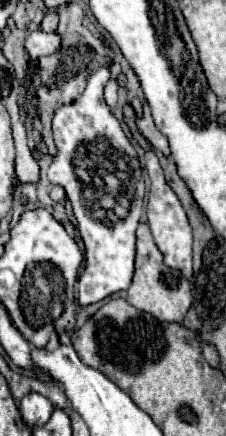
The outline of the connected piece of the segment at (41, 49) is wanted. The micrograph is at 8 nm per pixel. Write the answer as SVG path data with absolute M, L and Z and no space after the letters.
M37 30L25 38L25 50L33 60L37 60L39 56L49 56L51 52L57 52L59 48L61 48L61 40L57 32L47 34Z

